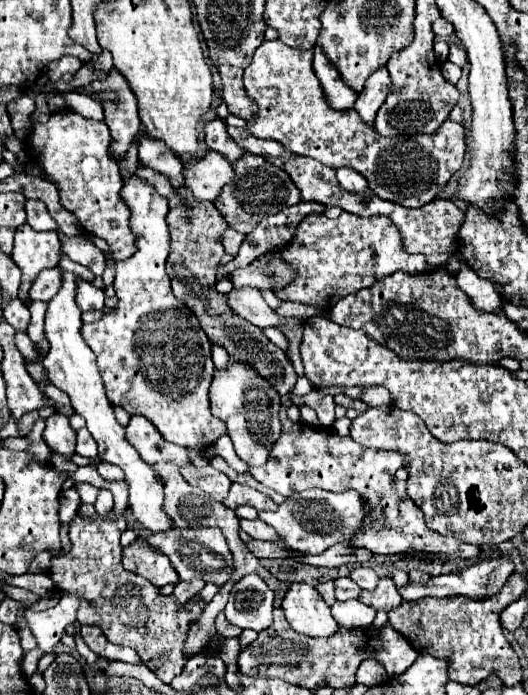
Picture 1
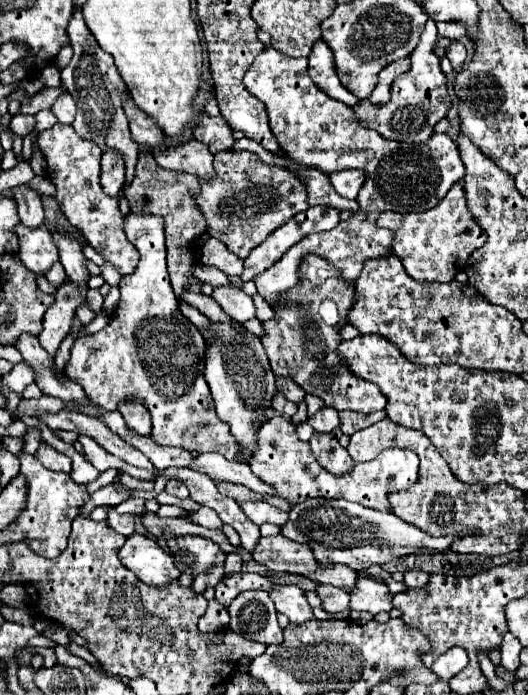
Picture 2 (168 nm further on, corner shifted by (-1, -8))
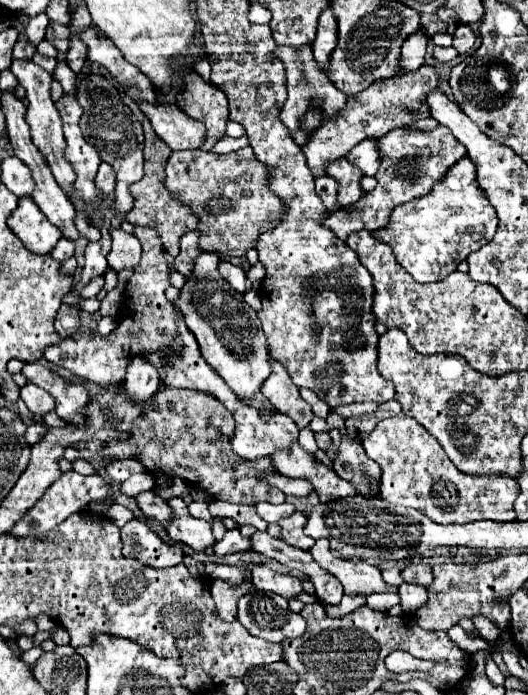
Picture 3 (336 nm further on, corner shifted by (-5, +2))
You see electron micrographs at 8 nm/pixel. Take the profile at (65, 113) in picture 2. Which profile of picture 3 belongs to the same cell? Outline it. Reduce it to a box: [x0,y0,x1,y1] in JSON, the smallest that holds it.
[53,63,77,95]

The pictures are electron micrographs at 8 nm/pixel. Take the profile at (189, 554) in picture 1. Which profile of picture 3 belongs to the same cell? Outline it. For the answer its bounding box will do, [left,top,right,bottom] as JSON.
[167,497,215,551]

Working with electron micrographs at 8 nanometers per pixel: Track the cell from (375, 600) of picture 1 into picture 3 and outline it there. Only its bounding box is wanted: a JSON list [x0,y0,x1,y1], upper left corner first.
[309,539,399,597]

